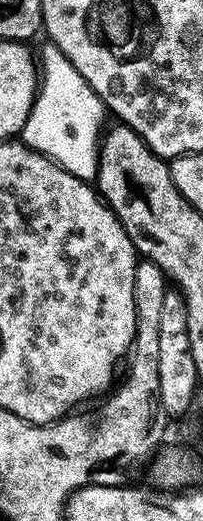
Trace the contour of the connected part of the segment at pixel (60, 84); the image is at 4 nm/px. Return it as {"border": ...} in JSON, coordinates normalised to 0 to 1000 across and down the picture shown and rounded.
{"border":[[[266,86],[202,98],[202,165],[172,184],[172,205],[123,240],[103,267],[182,294],[296,313],[360,340],[433,347],[488,340],[488,284],[517,259],[507,234],[537,215],[488,180],[360,132],[360,125]]]}

